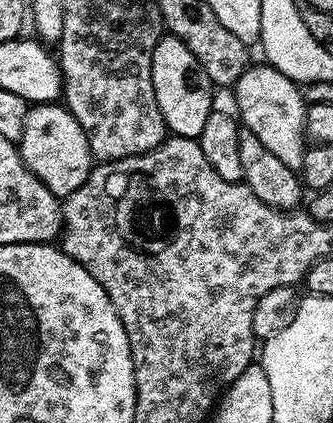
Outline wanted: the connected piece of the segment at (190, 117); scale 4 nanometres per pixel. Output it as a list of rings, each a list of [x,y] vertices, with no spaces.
[[[165,34],[155,46],[155,54],[151,54],[151,78],[155,86],[155,102],[159,102],[159,110],[165,119],[166,129],[174,136],[197,140],[203,134],[203,125],[215,110],[213,92],[215,85],[209,81],[203,66],[179,42],[179,38]]]

